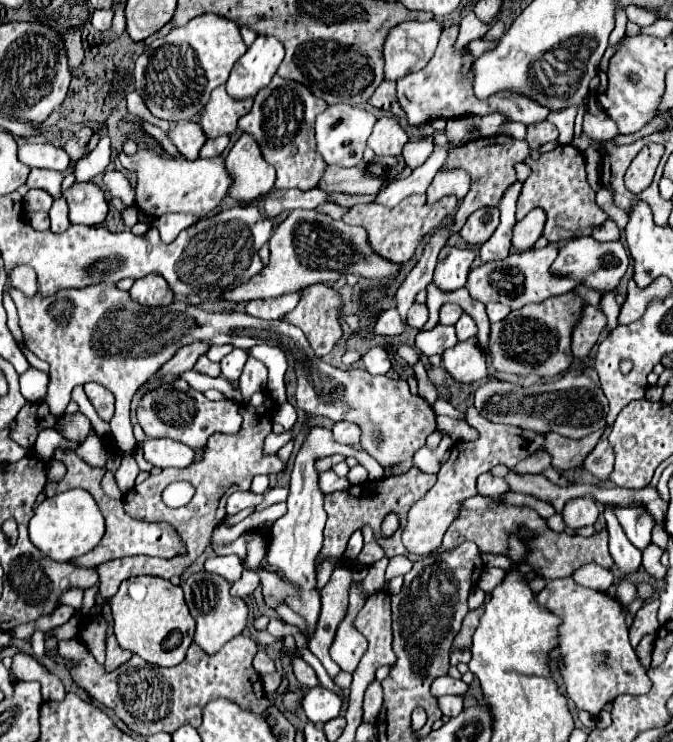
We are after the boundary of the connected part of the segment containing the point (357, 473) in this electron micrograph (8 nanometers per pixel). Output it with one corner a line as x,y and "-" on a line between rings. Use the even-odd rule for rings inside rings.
357,464
349,470
347,478
351,485
360,485
368,479
368,472
362,465

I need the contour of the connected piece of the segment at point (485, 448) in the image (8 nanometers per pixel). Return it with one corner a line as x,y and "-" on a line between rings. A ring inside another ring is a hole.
475,407
467,409
467,423
479,431
477,441
459,441
453,445
449,459
443,463
441,471
437,473
437,483
429,489
429,493
417,501
409,511
409,523
403,531
403,545
409,553
415,555
431,555
435,549
439,549
441,539
449,527
449,523
455,519
461,501
477,495
475,481
481,473
489,471
497,463
507,465
509,469
515,467
525,455
529,441
525,439
525,431
517,429
513,425
501,425
501,423
489,423
483,415
477,413

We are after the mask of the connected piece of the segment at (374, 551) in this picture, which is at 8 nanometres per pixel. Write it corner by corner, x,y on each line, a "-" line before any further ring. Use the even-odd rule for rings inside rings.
366,525
361,531
364,537
364,545
362,551
357,557
357,562
362,566
370,566
376,561
379,561
385,553
383,553
383,549
377,545
377,541
373,539
373,531
371,527

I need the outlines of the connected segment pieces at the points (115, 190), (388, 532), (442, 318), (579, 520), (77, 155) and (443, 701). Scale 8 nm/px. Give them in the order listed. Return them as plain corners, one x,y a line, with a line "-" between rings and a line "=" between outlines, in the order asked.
119,171
105,172
103,184
110,192
112,198
120,198
126,205
131,206
135,202
135,190
132,189
127,178
=
387,515
385,519
383,519
383,525
381,525
381,533
383,537
391,536
399,527
399,519
397,519
397,515
=
445,303
441,309
439,309
439,323
443,325
455,325
457,319
461,317
463,309
457,307
455,303
=
577,497
577,499
571,499
569,503
565,503
561,515
563,515
563,521
567,527
579,529
585,525
593,525
597,521
599,509
591,497
=
83,127
81,131
77,131
65,145
65,151
71,155
74,164
77,163
77,159
81,159
87,151
85,151
85,143
91,139
93,135
93,129
91,127
=
447,695
447,697
439,697
439,709
445,717
453,717
453,715
459,715
461,709
463,709
463,699
461,697
453,697
453,695

